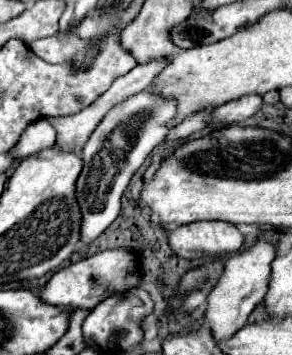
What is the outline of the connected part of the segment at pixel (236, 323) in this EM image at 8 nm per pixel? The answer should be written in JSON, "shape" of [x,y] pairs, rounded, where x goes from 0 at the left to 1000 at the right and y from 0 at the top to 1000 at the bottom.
{"shape":[[[887,679],[853,707],[812,713],[771,741],[771,775],[757,775],[757,797],[743,797],[729,831],[716,831],[716,848],[702,854],[695,876],[702,904],[716,910],[723,938],[743,944],[743,955],[784,955],[798,932],[818,932],[846,910],[873,859],[901,848],[921,803],[935,730],[942,730],[942,696],[928,685]]]}

